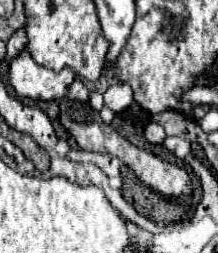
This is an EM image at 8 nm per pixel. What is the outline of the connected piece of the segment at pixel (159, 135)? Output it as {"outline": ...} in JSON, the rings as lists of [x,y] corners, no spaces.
{"outline":[[[150,121],[150,125],[144,129],[144,135],[146,135],[146,139],[148,139],[150,143],[162,143],[162,141],[166,139],[164,127],[158,125],[158,123],[154,123],[154,121]]]}

